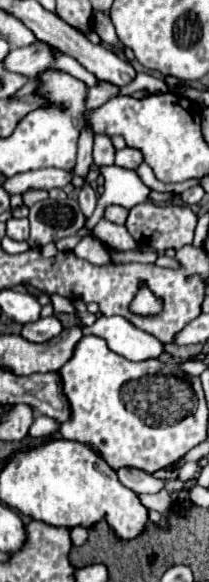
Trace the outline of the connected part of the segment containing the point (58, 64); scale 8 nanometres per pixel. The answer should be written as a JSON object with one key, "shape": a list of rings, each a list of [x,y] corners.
{"shape":[[[51,50],[51,52],[53,52],[53,60],[55,60],[55,68],[57,68],[57,70],[63,70],[63,72],[67,72],[67,74],[83,80],[89,88],[97,84],[97,78],[95,78],[89,70],[85,70],[75,58],[71,58],[71,56],[67,56],[67,54],[61,54],[61,52],[57,52],[57,50]]]}

